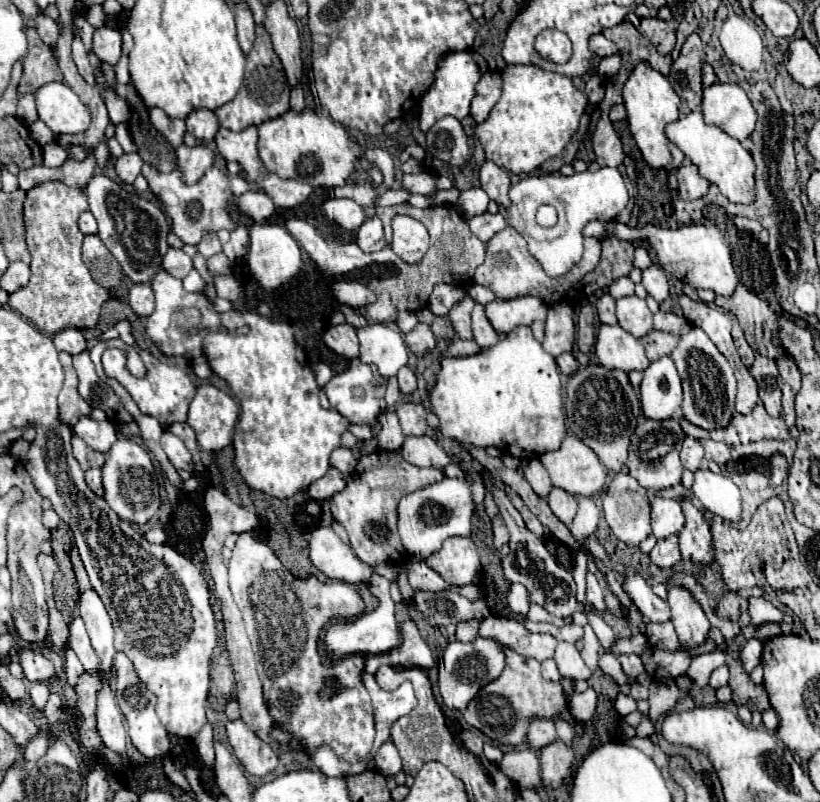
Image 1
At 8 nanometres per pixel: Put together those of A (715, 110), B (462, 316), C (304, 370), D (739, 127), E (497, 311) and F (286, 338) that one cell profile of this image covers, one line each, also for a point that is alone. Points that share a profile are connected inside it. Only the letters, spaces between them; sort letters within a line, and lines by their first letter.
A D
B
C F
E

